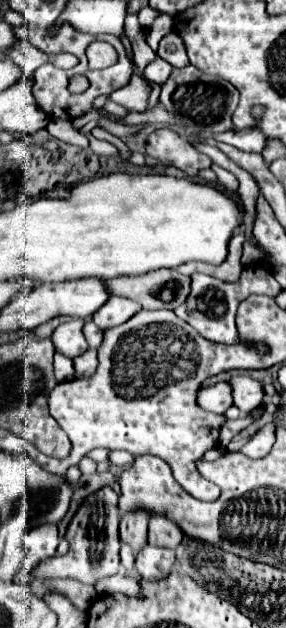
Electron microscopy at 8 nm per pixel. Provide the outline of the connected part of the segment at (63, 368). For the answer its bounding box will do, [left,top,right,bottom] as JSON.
[53,354,73,382]

